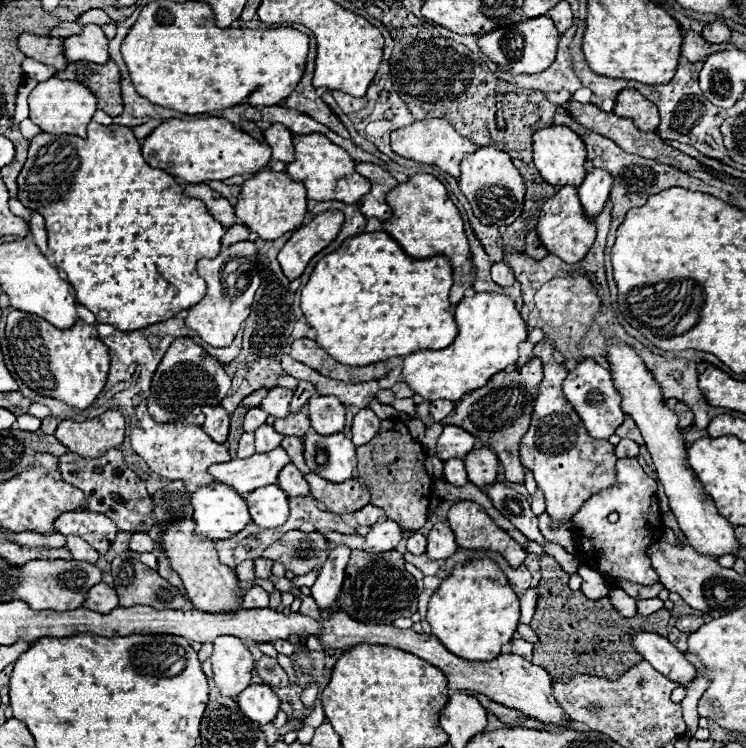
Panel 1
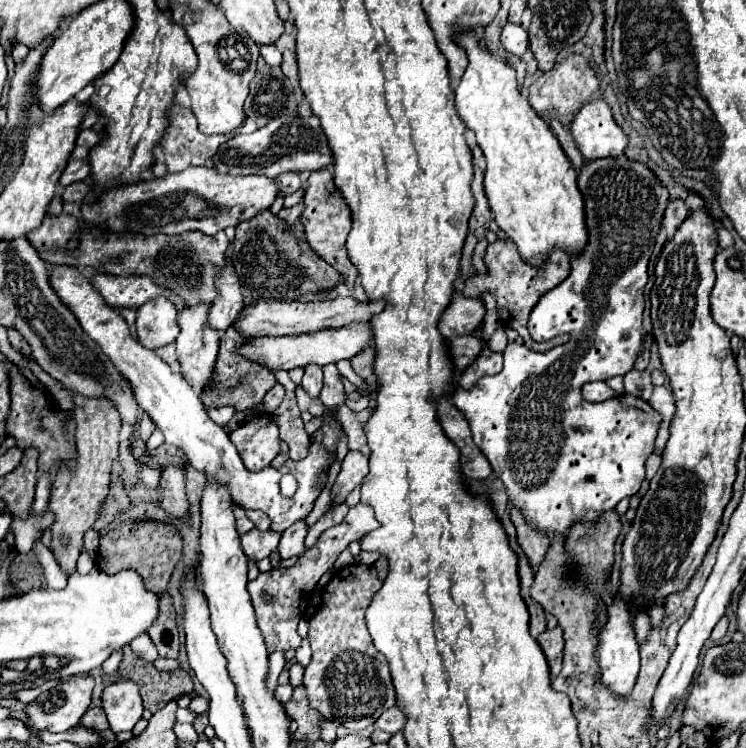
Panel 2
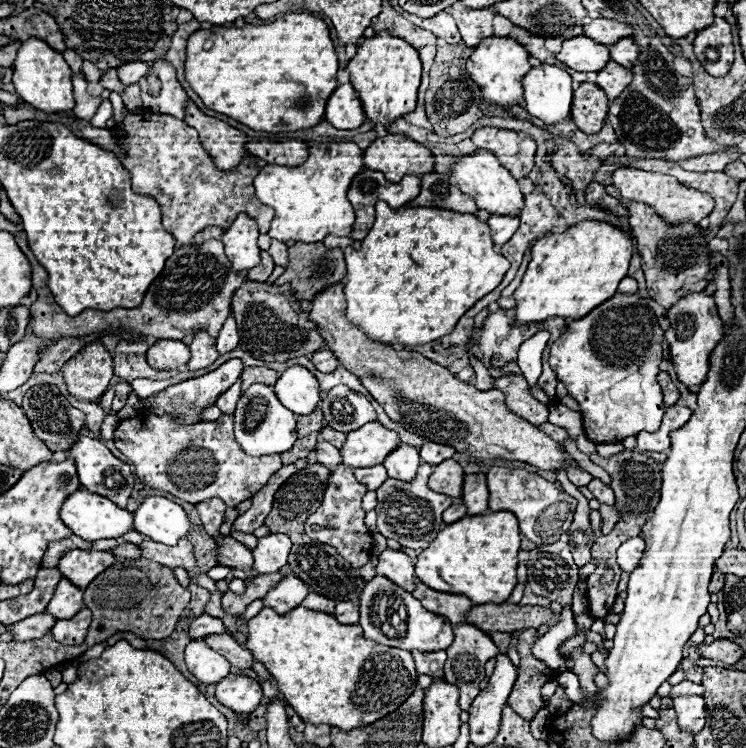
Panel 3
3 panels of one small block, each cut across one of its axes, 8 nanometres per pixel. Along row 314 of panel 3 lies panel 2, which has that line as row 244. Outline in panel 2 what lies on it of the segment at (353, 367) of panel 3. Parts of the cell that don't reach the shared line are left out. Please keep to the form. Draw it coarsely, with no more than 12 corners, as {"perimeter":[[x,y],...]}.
{"perimeter":[[330,170],[310,174],[300,222],[306,240],[352,288],[350,208]]}

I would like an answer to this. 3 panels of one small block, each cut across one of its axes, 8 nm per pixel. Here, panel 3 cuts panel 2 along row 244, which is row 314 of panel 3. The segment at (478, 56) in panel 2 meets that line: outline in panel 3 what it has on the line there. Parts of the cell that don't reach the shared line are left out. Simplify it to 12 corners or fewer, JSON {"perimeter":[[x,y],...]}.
{"perimeter":[[586,220],[532,246],[516,322],[582,318],[618,292],[634,242]]}

